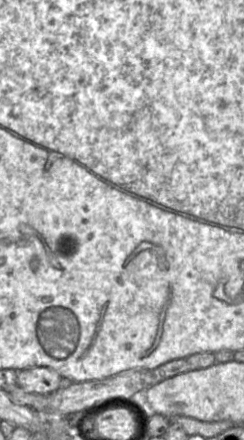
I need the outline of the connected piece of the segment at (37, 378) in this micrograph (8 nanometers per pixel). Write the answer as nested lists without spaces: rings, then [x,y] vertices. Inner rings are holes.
[[[33,367],[17,371],[17,386],[24,391],[48,395],[63,385],[64,379],[52,368]]]

